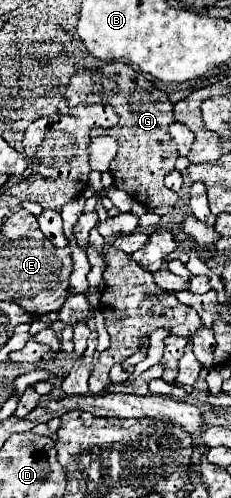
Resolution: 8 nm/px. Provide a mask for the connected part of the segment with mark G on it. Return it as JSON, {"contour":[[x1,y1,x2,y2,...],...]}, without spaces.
{"contour":[[92,59,92,63,94,65,86,65,86,69,78,71,70,79,64,99,70,107,80,103,108,103,118,111,120,121,116,127,97,128,90,132,91,138,110,135,118,141,118,153,110,161,114,187,126,191,138,203,152,209,160,205,176,205,178,195,164,185,166,173,174,169,178,159,176,145,168,133,168,127,174,123,172,103,168,101,166,93,158,91,144,73,134,71,128,63,104,63,96,59]]}

